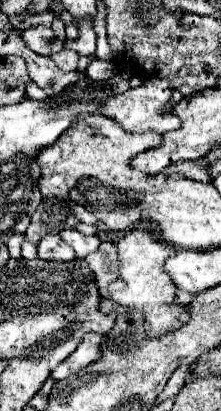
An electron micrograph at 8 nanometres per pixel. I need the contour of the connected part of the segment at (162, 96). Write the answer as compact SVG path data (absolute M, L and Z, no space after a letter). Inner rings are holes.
M149 78L145 80L143 86L139 88L131 88L123 94L117 94L113 98L109 98L99 114L101 116L107 116L111 120L115 120L125 132L131 132L131 134L137 134L137 132L145 132L145 130L153 130L153 132L159 132L159 134L165 134L173 128L179 128L181 126L181 120L171 116L171 114L159 114L161 108L167 108L167 104L171 102L171 86L169 86L169 80L165 78Z

